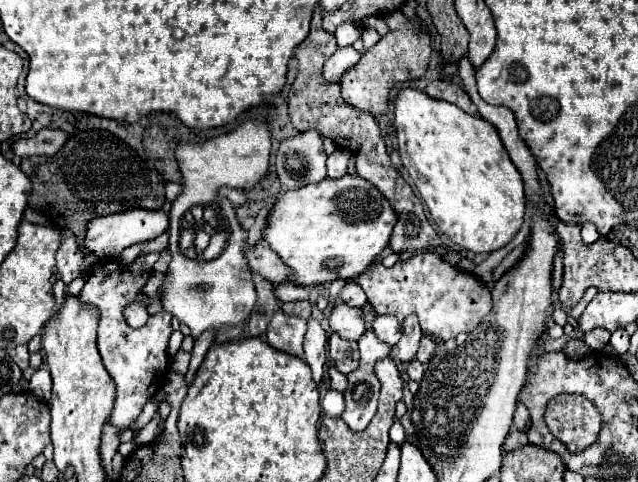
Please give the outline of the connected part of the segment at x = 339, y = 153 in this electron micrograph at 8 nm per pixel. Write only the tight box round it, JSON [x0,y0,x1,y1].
[328,149,350,179]

